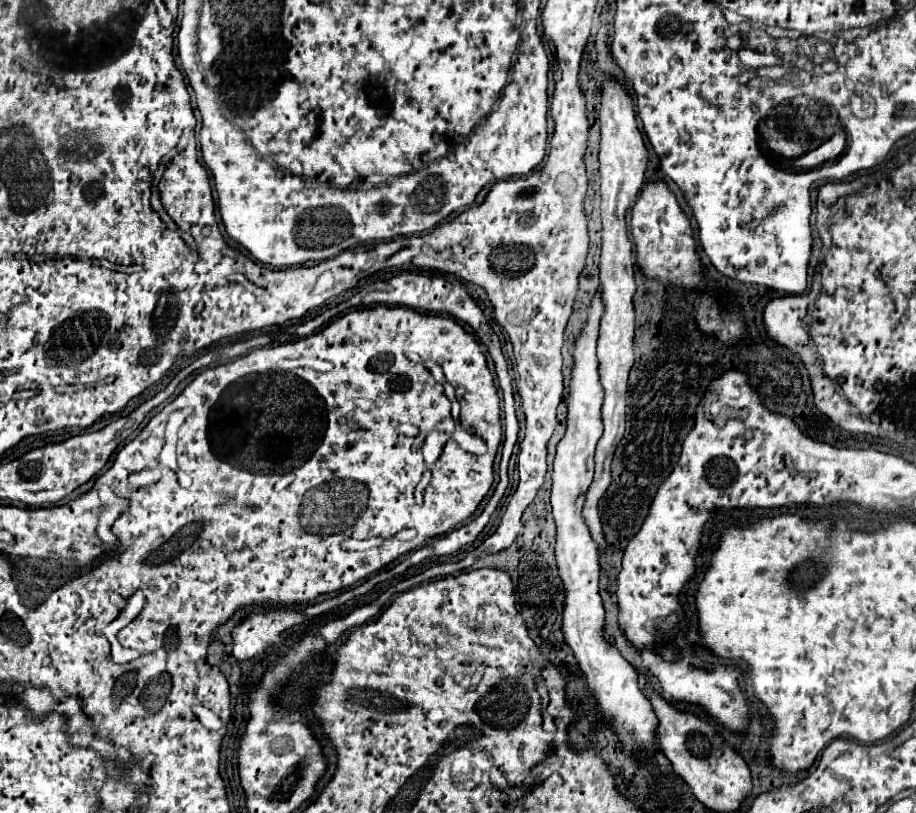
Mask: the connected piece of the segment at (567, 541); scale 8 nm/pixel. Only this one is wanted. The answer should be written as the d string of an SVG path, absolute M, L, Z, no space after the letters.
M598 286L592 296L588 320L582 328L580 336L574 342L572 350L572 378L570 378L570 394L566 398L568 404L568 420L566 432L556 446L556 458L552 464L552 508L556 520L556 562L560 570L560 578L566 590L566 606L564 606L564 624L562 632L566 644L574 650L580 670L584 672L590 690L596 696L596 702L606 720L614 724L618 738L624 742L624 750L630 756L640 746L650 746L658 742L654 736L654 712L646 696L638 690L636 670L628 660L620 656L620 652L604 638L604 606L598 594L598 546L590 538L590 530L586 530L582 522L582 502L586 500L586 490L592 482L594 474L594 446L602 436L602 400L604 388L598 376L598 358L596 358L596 340L598 326L604 312L602 288Z

